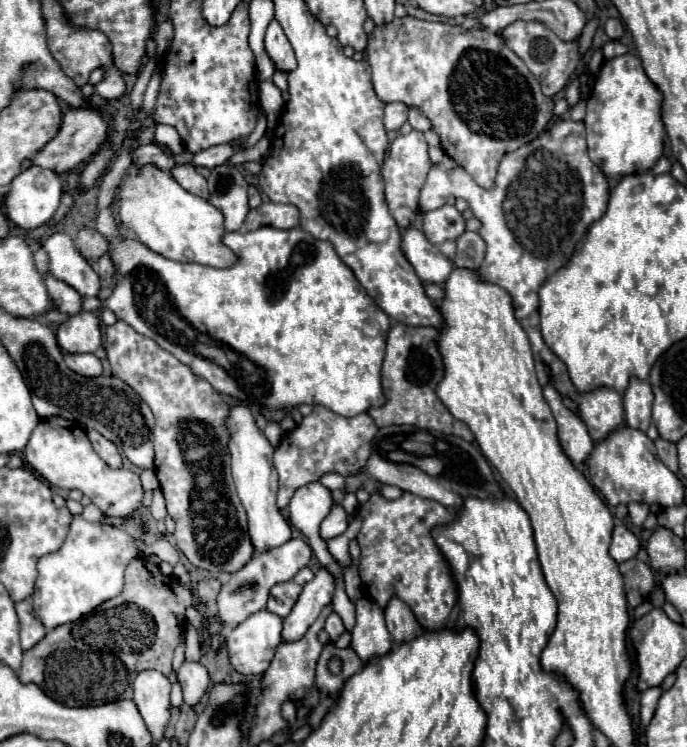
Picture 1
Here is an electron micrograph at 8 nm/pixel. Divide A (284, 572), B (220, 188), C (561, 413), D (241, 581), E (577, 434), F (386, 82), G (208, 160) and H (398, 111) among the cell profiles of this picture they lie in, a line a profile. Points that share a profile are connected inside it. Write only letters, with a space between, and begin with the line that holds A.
A D
B
C E
F
G
H

